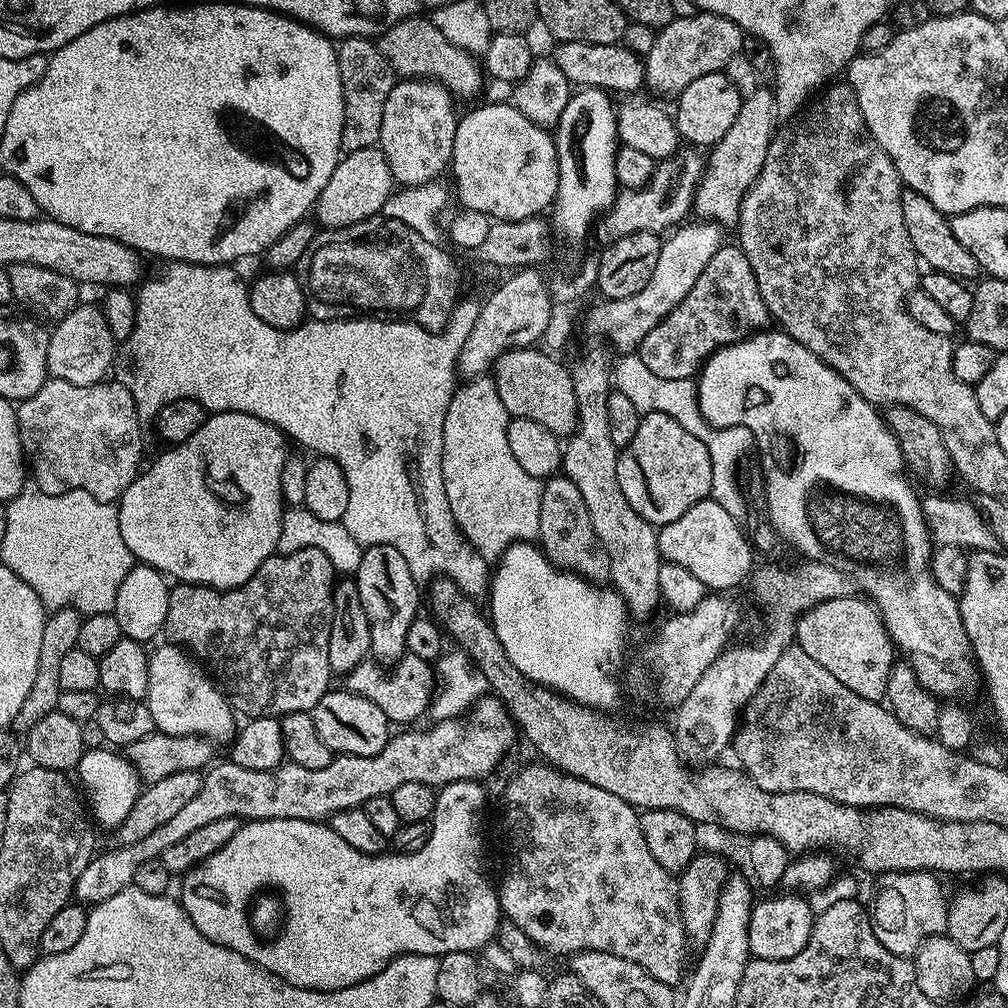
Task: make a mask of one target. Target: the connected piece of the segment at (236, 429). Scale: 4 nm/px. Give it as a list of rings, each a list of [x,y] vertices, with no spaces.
[[[217,412],[205,419],[204,425],[193,434],[190,439],[181,444],[169,447],[152,465],[145,467],[132,481],[130,487],[121,494],[117,507],[118,526],[122,534],[122,542],[130,550],[130,554],[141,564],[149,564],[163,572],[165,577],[182,584],[201,584],[207,588],[227,590],[242,586],[276,552],[278,546],[278,534],[282,528],[282,518],[286,509],[282,492],[282,470],[290,459],[288,453],[289,441],[285,433],[266,422],[262,418],[254,418],[250,414],[241,412]]]

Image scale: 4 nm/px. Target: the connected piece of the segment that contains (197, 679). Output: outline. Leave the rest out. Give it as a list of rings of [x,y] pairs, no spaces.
[[[165,645],[149,655],[149,685],[144,699],[157,731],[171,736],[206,736],[225,744],[234,740],[237,717],[219,685],[185,649]]]

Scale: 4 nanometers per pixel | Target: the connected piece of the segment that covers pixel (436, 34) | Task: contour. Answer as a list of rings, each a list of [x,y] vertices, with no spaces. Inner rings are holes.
[[[419,15],[400,20],[378,37],[378,43],[397,77],[410,80],[434,80],[447,88],[453,97],[459,99],[461,96],[462,99],[468,100],[479,92],[481,95],[482,85],[486,80],[481,61],[466,50],[462,50],[462,46],[454,46],[454,42],[446,42],[446,38],[442,38],[438,26],[434,26],[431,19]]]

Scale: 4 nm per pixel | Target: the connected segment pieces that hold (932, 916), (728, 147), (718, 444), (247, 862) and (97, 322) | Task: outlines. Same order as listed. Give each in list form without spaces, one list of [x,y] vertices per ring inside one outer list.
[[[886,872],[879,877],[880,889],[870,903],[872,923],[876,927],[878,942],[890,950],[890,954],[915,957],[920,947],[932,936],[947,933],[949,897],[944,897],[933,873]]]
[[[758,87],[754,94],[741,99],[738,118],[734,118],[730,130],[722,134],[720,141],[711,145],[709,152],[712,153],[707,153],[704,176],[696,188],[694,212],[697,217],[721,226],[739,225],[744,195],[752,189],[758,174],[762,174],[770,142],[778,128],[776,120],[778,121],[776,93],[771,87]]]
[[[624,354],[619,357],[620,361],[611,365],[612,382],[615,391],[626,394],[626,398],[633,406],[638,406],[638,410],[643,414],[646,412],[661,412],[670,414],[678,426],[686,426],[694,438],[698,438],[706,446],[710,454],[712,463],[712,491],[710,499],[718,502],[726,514],[740,518],[747,510],[748,504],[744,501],[744,496],[740,493],[740,480],[736,475],[740,472],[740,459],[747,454],[748,448],[753,447],[754,441],[750,430],[741,424],[725,423],[723,428],[713,428],[702,418],[700,407],[696,401],[696,386],[692,380],[679,380],[678,378],[662,378],[658,374],[653,374],[644,365],[642,358],[638,354]]]
[[[480,780],[463,781],[464,804],[458,805],[457,808],[439,809],[438,819],[431,825],[433,828],[428,841],[417,852],[389,851],[379,856],[362,854],[362,850],[354,850],[354,846],[349,846],[346,838],[342,838],[327,823],[314,820],[278,818],[241,823],[234,838],[230,838],[230,842],[226,842],[222,850],[218,850],[186,873],[183,877],[184,885],[180,888],[180,896],[178,895],[178,903],[190,918],[190,922],[194,922],[194,926],[198,926],[198,930],[203,936],[210,938],[210,942],[221,944],[224,948],[242,954],[250,962],[262,966],[270,974],[294,986],[314,991],[338,991],[344,987],[352,987],[370,979],[371,976],[378,975],[390,961],[399,956],[416,953],[439,958],[448,952],[475,953],[476,948],[490,943],[491,940],[493,943],[497,939],[502,919],[497,885],[491,884],[487,874],[484,873],[484,807],[488,804],[488,796],[484,793],[482,785]]]
[[[87,302],[77,304],[70,314],[55,321],[48,338],[48,375],[62,382],[74,382],[74,386],[90,386],[101,383],[112,364],[118,341],[112,336],[103,307]]]

